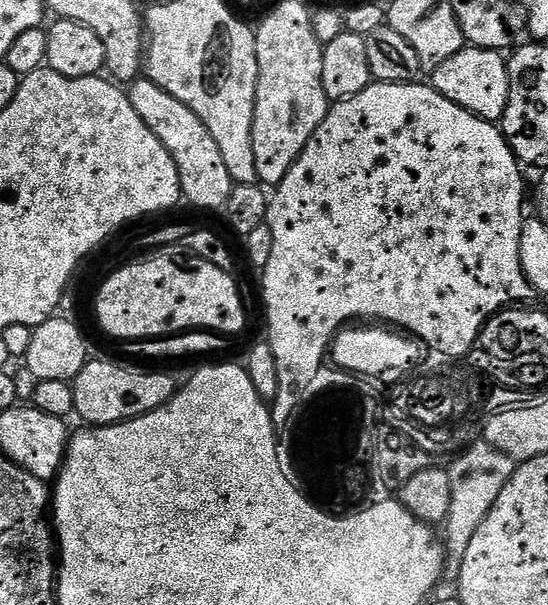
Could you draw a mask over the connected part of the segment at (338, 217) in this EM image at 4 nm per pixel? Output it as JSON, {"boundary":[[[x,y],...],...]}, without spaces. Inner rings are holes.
{"boundary":[[[373,81],[371,86],[367,86],[362,92],[358,92],[358,96],[350,96],[346,100],[329,105],[328,114],[324,117],[324,123],[314,132],[314,136],[310,140],[310,144],[306,144],[306,148],[302,152],[302,156],[298,156],[298,160],[294,164],[294,168],[290,168],[290,172],[286,172],[286,180],[282,180],[279,186],[275,187],[274,193],[271,195],[268,203],[268,221],[266,225],[274,232],[274,252],[270,252],[270,260],[262,268],[264,274],[264,305],[263,309],[272,315],[271,336],[275,339],[274,355],[279,355],[278,361],[278,392],[274,401],[271,403],[272,424],[275,426],[284,426],[284,418],[288,418],[288,410],[292,410],[292,406],[296,406],[296,402],[300,402],[300,398],[308,398],[308,394],[316,394],[316,390],[320,390],[323,386],[332,386],[332,382],[360,382],[383,387],[386,382],[386,374],[383,369],[366,366],[362,368],[358,364],[346,362],[340,358],[340,350],[336,346],[328,346],[332,342],[332,337],[339,332],[340,326],[344,326],[347,322],[356,322],[361,318],[367,324],[383,324],[389,328],[399,328],[401,331],[407,332],[411,337],[421,340],[433,348],[443,348],[449,352],[460,352],[462,348],[466,348],[471,339],[477,332],[478,327],[485,319],[485,315],[489,311],[497,310],[502,304],[509,303],[510,300],[519,298],[528,298],[532,292],[532,283],[528,277],[524,275],[522,268],[522,260],[520,259],[520,237],[522,236],[522,228],[524,227],[524,219],[526,211],[524,211],[524,178],[520,175],[522,171],[521,163],[518,161],[514,151],[510,148],[510,144],[504,139],[504,131],[495,122],[487,122],[478,116],[474,116],[466,108],[462,108],[458,104],[454,104],[454,100],[446,100],[446,96],[442,96],[430,84],[421,84],[420,82],[377,82]]]}

